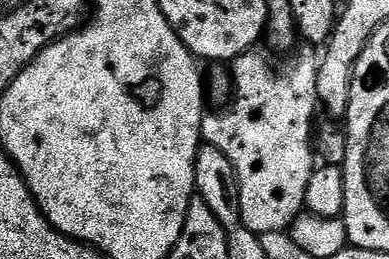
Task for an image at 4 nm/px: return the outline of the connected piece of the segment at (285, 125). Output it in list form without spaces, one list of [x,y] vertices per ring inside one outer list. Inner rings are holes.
[[[308,45],[301,46],[292,57],[293,59],[281,71],[276,71],[275,65],[260,52],[260,49],[247,51],[246,54],[236,58],[230,67],[235,83],[234,98],[226,109],[217,110],[217,115],[205,114],[204,124],[200,130],[203,142],[221,150],[233,165],[239,183],[243,224],[259,235],[276,231],[285,232],[291,228],[293,221],[305,208],[308,183],[314,170],[312,118],[316,115],[316,107],[318,111],[320,65],[317,52]]]

